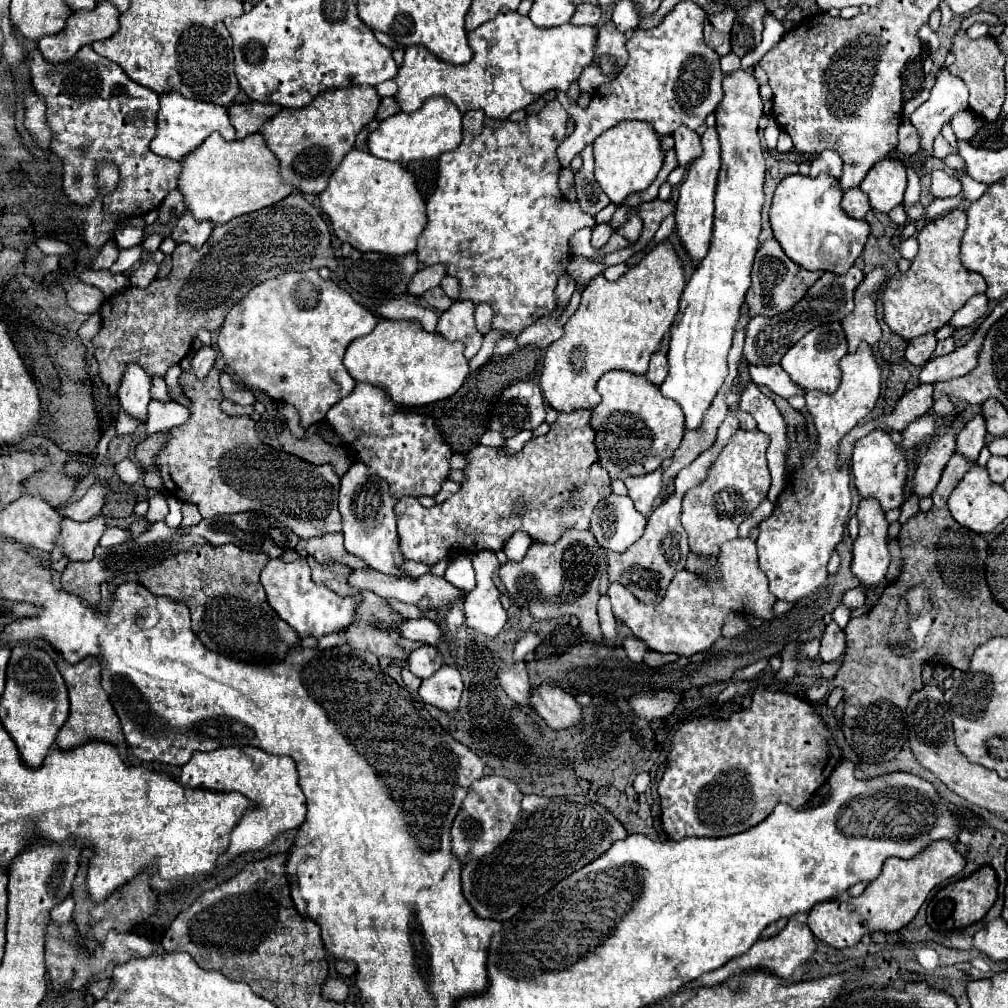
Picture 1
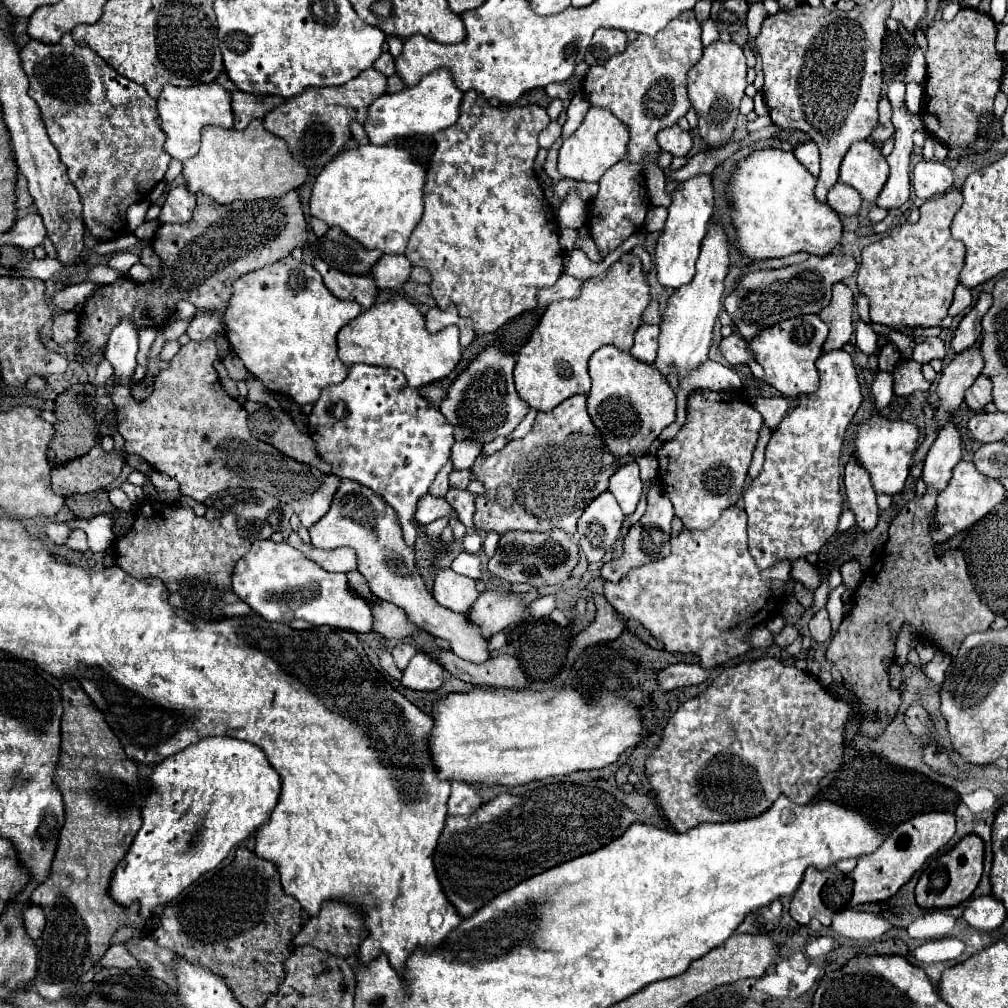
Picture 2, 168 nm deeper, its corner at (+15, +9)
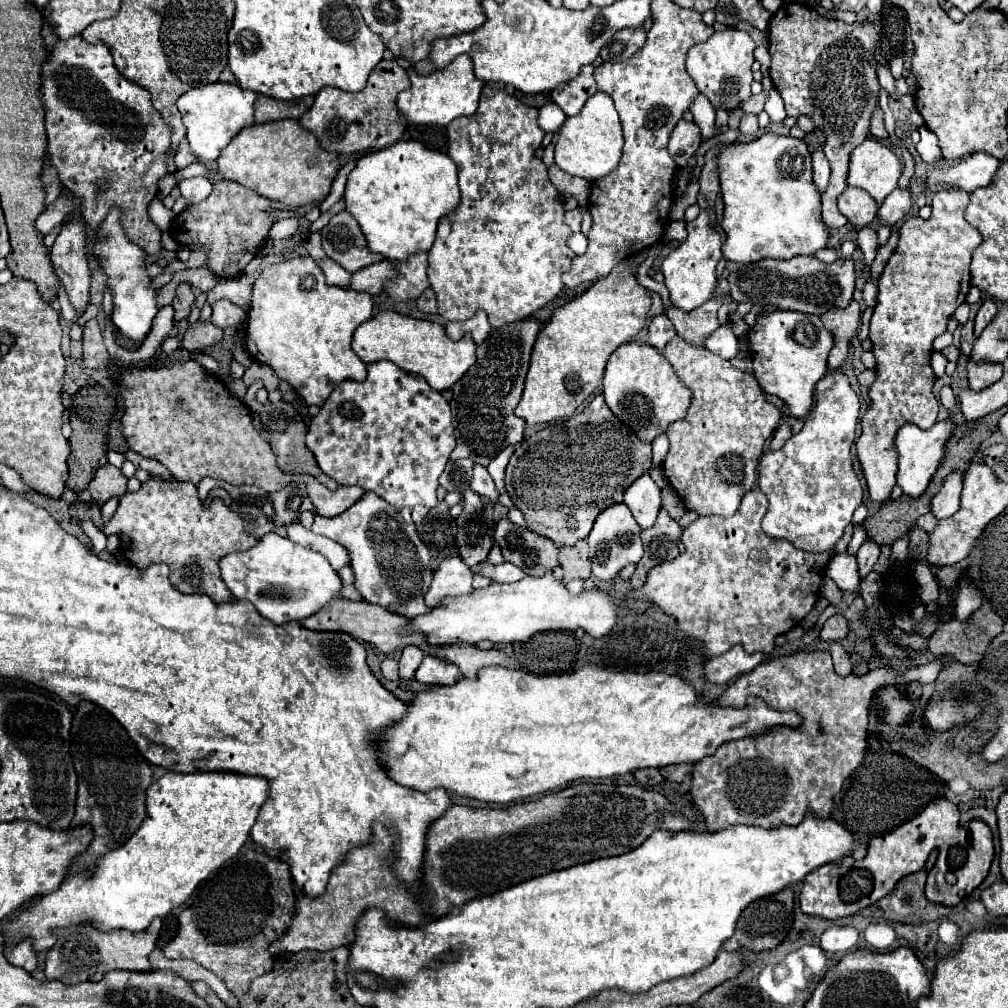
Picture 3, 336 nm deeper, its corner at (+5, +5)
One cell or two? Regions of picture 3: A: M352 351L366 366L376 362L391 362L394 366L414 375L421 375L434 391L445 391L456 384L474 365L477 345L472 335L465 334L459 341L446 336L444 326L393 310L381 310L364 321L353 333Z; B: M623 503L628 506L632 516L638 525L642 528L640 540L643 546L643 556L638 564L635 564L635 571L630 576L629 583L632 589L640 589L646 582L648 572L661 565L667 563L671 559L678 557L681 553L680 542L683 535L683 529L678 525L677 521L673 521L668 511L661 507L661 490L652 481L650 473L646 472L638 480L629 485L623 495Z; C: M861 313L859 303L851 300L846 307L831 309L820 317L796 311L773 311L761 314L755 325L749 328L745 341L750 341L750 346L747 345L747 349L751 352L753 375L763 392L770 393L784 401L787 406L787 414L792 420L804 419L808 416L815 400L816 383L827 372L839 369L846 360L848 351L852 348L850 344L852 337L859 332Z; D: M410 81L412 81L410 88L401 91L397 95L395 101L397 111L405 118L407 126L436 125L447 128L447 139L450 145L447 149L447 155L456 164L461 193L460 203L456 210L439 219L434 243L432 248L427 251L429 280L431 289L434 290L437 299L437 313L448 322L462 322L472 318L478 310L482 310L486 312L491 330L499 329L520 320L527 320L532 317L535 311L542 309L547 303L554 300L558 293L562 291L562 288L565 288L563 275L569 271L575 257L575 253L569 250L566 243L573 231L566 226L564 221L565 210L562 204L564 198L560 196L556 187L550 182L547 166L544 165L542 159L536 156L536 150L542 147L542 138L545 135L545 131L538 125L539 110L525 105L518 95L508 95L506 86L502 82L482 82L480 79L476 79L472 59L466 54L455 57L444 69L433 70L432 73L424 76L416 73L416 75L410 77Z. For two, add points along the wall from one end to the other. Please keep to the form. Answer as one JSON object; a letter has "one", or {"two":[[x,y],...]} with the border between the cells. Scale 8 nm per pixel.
{"A":"one","B":{"two":[[661,507],[653,523],[649,527],[642,529]]},"C":{"two":[[820,317],[821,322],[833,334],[833,344],[826,360],[827,367],[830,370]]},"D":{"two":[[485,82],[480,92],[477,108],[473,113],[455,118],[446,127]]}}

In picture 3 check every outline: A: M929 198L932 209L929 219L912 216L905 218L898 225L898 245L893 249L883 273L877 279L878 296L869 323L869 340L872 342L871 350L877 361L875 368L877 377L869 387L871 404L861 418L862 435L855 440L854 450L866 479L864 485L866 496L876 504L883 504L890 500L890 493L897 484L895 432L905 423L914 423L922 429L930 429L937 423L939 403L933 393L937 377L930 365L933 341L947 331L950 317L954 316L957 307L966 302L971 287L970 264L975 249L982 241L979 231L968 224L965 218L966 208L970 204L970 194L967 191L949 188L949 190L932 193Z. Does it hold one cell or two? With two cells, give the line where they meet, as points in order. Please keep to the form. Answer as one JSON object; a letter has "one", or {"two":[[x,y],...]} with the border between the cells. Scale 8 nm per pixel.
{"A":"one"}

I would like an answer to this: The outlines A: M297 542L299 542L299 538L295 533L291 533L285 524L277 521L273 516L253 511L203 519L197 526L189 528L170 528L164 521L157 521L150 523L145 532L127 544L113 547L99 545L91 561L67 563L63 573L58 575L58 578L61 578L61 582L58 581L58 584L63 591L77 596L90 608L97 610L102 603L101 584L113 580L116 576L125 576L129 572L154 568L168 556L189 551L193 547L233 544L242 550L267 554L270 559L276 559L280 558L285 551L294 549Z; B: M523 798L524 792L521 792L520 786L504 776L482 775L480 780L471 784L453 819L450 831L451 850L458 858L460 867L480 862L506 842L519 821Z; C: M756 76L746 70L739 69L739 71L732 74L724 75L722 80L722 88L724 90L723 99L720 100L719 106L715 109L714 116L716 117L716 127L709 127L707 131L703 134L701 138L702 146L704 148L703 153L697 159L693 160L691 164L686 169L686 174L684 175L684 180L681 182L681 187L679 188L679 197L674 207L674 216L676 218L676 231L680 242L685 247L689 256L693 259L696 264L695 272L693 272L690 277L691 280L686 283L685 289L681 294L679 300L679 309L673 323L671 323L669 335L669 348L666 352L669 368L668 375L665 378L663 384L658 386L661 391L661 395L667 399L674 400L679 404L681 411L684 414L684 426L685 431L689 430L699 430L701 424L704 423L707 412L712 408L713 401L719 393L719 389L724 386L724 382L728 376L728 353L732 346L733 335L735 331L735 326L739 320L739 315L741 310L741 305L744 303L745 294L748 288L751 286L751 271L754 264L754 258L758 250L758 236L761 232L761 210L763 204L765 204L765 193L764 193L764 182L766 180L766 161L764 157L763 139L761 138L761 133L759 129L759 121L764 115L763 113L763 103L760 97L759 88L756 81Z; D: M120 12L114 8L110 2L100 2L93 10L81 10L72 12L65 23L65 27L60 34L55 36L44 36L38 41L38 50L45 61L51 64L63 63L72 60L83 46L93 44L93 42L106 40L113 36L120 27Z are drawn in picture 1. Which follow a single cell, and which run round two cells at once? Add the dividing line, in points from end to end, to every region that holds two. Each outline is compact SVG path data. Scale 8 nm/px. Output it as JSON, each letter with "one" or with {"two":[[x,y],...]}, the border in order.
{"A":"one","B":"one","C":{"two":[[716,127],[720,148],[720,168],[713,198],[712,230],[708,249],[696,266]]},"D":"one"}

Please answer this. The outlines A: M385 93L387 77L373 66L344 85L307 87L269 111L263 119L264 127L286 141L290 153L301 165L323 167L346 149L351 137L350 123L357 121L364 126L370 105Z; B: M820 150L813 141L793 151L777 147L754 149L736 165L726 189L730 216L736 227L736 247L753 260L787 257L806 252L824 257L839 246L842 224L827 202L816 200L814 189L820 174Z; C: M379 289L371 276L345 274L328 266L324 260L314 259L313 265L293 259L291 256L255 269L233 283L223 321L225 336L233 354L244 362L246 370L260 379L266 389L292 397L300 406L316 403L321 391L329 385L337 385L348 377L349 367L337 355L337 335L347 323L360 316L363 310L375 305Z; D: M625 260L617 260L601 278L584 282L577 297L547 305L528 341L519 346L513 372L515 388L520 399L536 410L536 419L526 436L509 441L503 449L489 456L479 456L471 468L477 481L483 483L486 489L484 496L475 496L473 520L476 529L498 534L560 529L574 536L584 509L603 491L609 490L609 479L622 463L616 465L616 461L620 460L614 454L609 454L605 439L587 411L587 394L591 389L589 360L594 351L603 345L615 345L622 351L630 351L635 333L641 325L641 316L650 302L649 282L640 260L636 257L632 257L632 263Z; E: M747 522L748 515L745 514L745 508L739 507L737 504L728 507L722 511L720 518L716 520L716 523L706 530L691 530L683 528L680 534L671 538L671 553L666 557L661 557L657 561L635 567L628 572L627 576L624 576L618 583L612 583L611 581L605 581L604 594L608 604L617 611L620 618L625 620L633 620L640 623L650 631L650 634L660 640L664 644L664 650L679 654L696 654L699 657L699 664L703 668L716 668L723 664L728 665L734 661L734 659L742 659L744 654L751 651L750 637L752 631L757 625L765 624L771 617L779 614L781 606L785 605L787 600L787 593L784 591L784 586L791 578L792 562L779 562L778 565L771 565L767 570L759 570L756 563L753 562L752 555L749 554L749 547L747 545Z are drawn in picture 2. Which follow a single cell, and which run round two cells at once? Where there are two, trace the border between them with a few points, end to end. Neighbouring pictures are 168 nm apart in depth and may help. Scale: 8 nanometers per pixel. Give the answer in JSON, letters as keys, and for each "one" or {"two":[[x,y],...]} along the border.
{"A":"one","B":{"two":[[793,151],[795,158],[816,178]]},"C":{"two":[[313,265],[323,284],[334,295],[357,302],[363,309]]},"D":{"two":[[586,394],[578,393],[569,396],[551,410],[537,412]]},"E":"one"}

